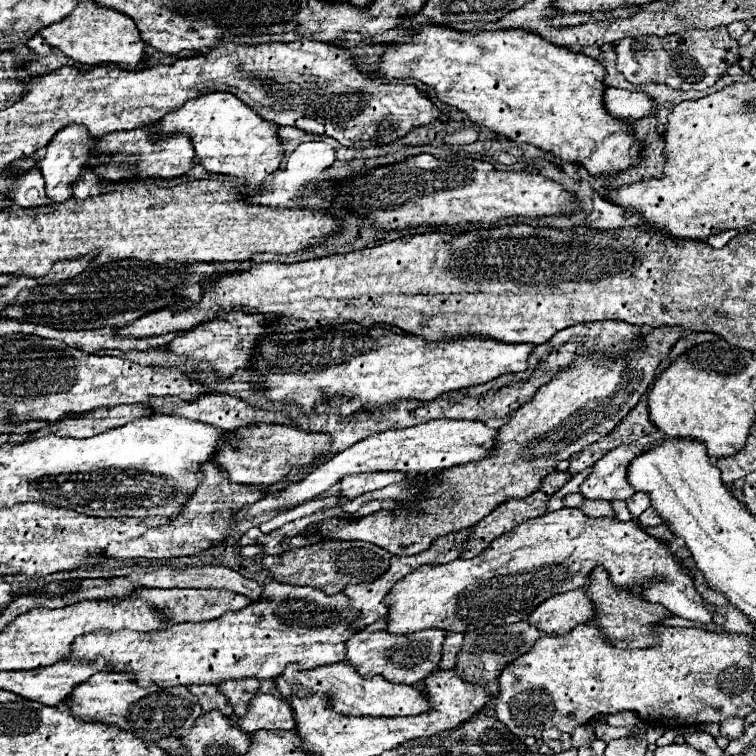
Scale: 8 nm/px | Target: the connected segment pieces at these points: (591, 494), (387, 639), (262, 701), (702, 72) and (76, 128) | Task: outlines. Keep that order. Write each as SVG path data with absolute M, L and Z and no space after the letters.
M632 443L632 445L616 447L614 451L610 451L600 461L594 463L594 471L580 485L580 493L586 499L606 499L606 501L622 499L626 501L628 497L636 493L626 477L628 465L634 457L638 457L642 451L646 453L648 449L652 449L652 443L646 443L646 445Z
M380 619L380 625L370 625L364 631L356 633L346 643L346 661L358 669L362 677L374 677L382 675L392 683L406 683L414 685L422 679L426 679L434 669L438 669L440 657L442 657L442 643L446 633L440 629L426 629L420 633L412 633L408 637L400 637L394 633L388 633L384 629L384 619Z
M258 693L250 705L246 717L232 717L236 725L244 731L254 733L254 729L296 729L296 721L292 719L292 707L282 697Z
M726 27L708 31L688 29L686 33L668 37L626 37L614 45L616 69L634 85L664 83L672 89L708 89L712 87L732 63L740 61L738 41L728 35Z
M68 125L68 127L64 127L48 143L46 155L44 155L44 159L40 161L38 167L40 167L42 177L46 181L46 197L50 201L58 203L58 201L66 201L66 199L72 197L72 185L80 179L82 163L86 163L88 151L92 149L92 145L94 145L94 139L88 137L88 133L86 133L86 129L82 125Z

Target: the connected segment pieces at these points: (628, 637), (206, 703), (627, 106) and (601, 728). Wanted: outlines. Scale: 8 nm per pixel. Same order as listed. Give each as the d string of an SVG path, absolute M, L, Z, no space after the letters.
M596 567L590 579L590 585L586 587L588 597L592 597L592 603L596 605L596 625L608 635L608 641L622 649L644 649L658 645L658 637L654 633L654 625L660 625L666 617L670 617L670 611L648 603L644 597L634 595L628 587L616 587L612 585L608 573L602 567Z
M190 685L188 689L192 689L192 693L198 697L198 701L200 701L204 711L220 709L228 717L234 713L232 705L224 697L224 693L218 689L218 685Z
M608 87L604 93L604 101L608 113L620 119L644 119L648 115L656 115L656 103L642 91L624 91Z
M600 723L596 727L596 737L610 743L614 739L620 739L620 737L626 737L628 735L628 729L626 727L610 727L608 723Z

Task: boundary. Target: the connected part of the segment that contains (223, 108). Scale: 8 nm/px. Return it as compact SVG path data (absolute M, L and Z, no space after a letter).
M208 93L198 99L190 99L182 109L174 111L152 127L160 135L190 135L198 163L204 165L204 169L238 177L250 183L256 181L256 185L264 183L266 175L274 173L280 167L280 161L286 153L278 135L278 125L262 119L254 109L244 105L232 93Z

